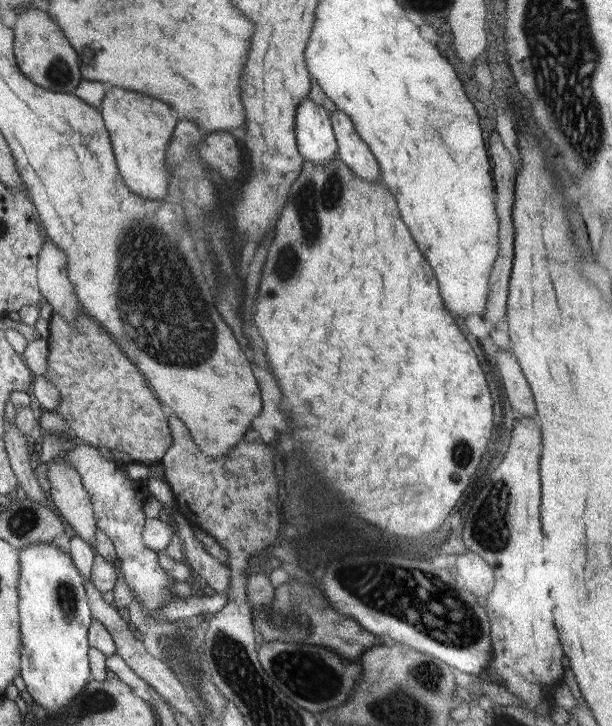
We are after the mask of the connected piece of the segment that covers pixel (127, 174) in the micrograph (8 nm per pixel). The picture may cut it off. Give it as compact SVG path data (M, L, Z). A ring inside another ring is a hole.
M108 86L100 106L104 128L108 132L118 173L124 185L146 200L160 200L168 185L165 166L166 148L175 124L179 121L173 110L159 99L136 90Z

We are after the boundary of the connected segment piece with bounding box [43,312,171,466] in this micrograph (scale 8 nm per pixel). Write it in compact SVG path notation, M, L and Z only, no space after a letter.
M84 312L76 318L76 328L71 328L60 316L52 314L48 320L48 355L43 376L60 392L60 403L54 408L67 421L71 434L92 447L120 450L143 466L158 464L171 446L171 435L166 421L166 410L155 398L144 376L122 353L116 341L106 330Z

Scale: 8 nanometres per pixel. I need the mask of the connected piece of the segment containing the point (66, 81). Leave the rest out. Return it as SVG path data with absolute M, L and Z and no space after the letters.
M40 7L18 11L12 31L12 50L21 74L43 90L73 95L75 87L82 79L77 54L71 49L58 26L46 14L45 9Z

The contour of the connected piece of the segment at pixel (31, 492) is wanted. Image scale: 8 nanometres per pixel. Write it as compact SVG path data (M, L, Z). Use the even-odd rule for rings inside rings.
M4 420L4 449L6 450L11 471L15 476L16 483L25 491L26 498L41 506L50 505L49 499L37 484L34 476L34 463L29 459L31 442Z

